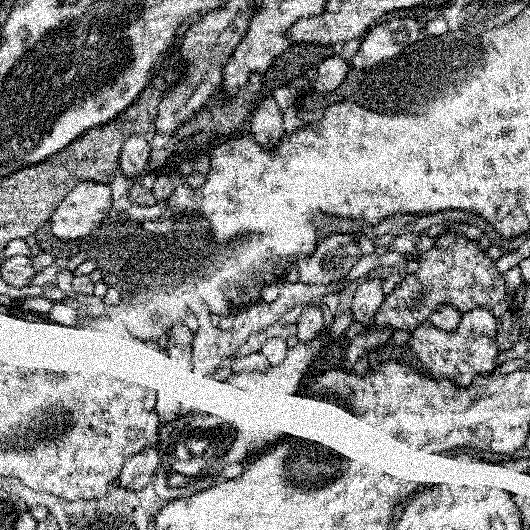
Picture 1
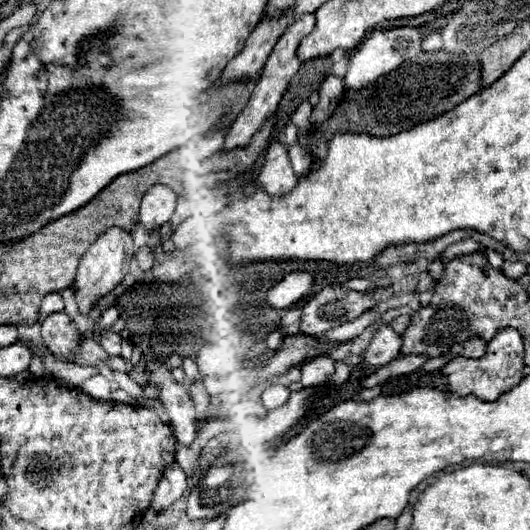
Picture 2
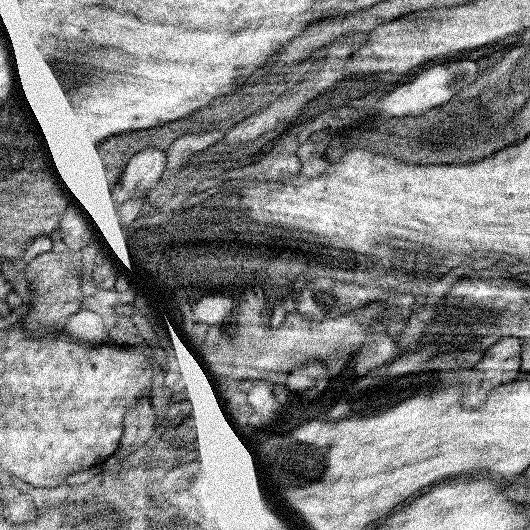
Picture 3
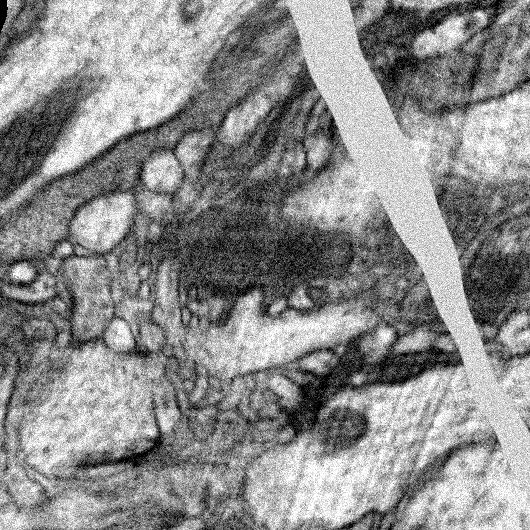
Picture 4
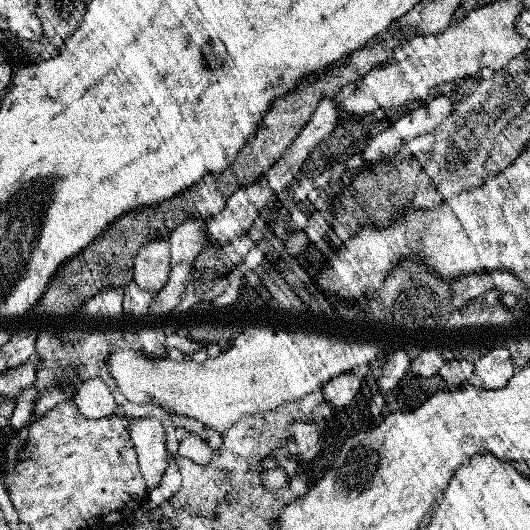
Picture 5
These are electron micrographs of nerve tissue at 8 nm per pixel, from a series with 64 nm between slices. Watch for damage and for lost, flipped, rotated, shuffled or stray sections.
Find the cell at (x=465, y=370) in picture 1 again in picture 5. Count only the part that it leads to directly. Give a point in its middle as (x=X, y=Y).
(x=494, y=371)

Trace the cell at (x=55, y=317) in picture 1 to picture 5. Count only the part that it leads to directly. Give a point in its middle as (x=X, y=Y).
(x=92, y=397)

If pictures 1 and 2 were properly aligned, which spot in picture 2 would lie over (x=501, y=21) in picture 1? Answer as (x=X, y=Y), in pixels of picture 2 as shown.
(x=507, y=29)

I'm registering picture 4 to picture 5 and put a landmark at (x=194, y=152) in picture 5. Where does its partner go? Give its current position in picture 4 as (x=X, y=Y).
(x=181, y=87)

